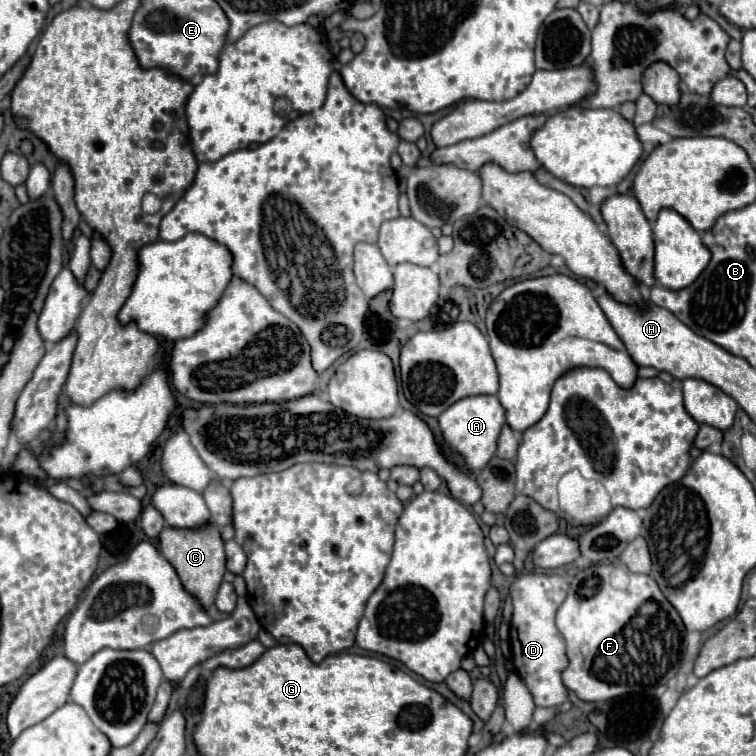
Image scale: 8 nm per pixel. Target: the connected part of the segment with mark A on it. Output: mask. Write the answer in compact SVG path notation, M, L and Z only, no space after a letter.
M477 395L459 399L439 415L439 427L443 431L445 441L453 451L465 457L467 469L471 471L479 471L495 455L497 439L503 425L505 425L505 409L495 395Z

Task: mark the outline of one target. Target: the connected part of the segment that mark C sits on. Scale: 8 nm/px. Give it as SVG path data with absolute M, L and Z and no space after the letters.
M205 525L201 529L175 529L165 527L159 535L159 549L161 555L175 567L183 587L203 605L203 609L209 609L215 603L217 589L223 581L225 573L225 551L223 551L223 539L217 531L217 527Z

